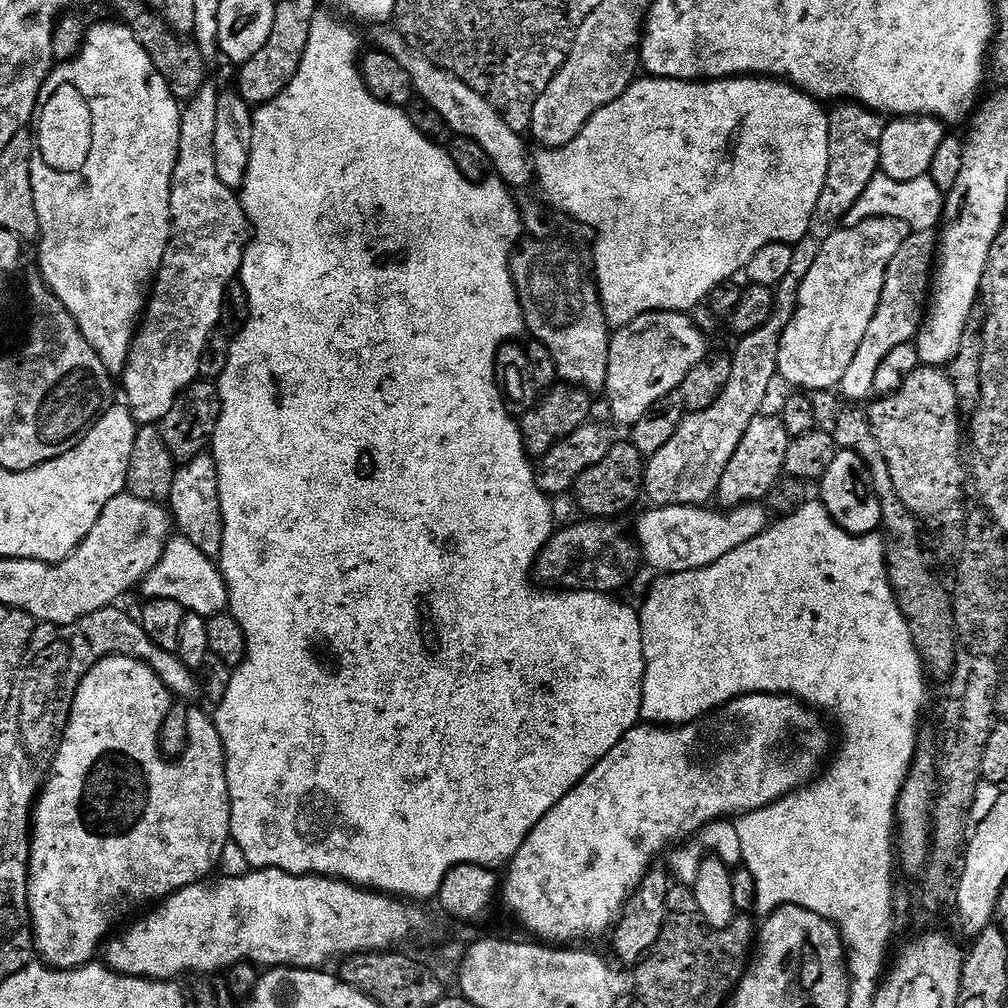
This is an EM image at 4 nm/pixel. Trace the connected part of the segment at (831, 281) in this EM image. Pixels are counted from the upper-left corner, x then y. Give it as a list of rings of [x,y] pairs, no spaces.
[[[874,217],[860,225],[837,228],[830,238],[826,238],[826,246],[822,246],[822,254],[814,261],[810,274],[802,281],[802,290],[798,294],[798,310],[782,333],[782,342],[778,350],[778,376],[782,381],[793,384],[793,389],[807,390],[809,393],[826,392],[839,385],[842,374],[854,356],[858,354],[858,346],[862,346],[862,338],[866,338],[866,330],[874,319],[874,310],[878,310],[878,302],[882,298],[882,286],[886,282],[886,272],[894,254],[898,254],[898,246],[908,237],[909,229],[902,221],[888,217]]]

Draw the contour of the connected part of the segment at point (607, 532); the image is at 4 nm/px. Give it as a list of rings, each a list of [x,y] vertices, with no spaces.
[[[584,518],[581,519],[581,524],[572,524],[569,528],[564,528],[561,530],[553,531],[552,537],[548,539],[548,544],[545,546],[542,551],[540,551],[540,556],[536,559],[536,566],[534,569],[534,576],[537,581],[541,585],[544,586],[551,586],[553,589],[560,590],[564,589],[570,592],[603,592],[605,594],[616,594],[619,593],[619,588],[624,588],[628,584],[628,579],[631,578],[632,575],[636,572],[636,567],[641,567],[642,564],[642,557],[640,555],[639,547],[634,546],[633,541],[629,539],[627,540],[626,537],[623,536],[622,533],[619,532],[618,529],[615,528],[615,523],[609,522],[607,519],[604,518]]]

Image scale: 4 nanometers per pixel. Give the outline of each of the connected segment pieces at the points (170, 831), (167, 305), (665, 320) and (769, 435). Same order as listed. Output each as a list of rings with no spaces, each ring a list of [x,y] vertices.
[[[107,656],[98,661],[84,675],[74,694],[74,706],[60,743],[60,749],[52,763],[52,770],[34,805],[34,815],[30,825],[32,849],[28,859],[28,909],[32,915],[32,943],[34,952],[49,968],[60,968],[69,972],[93,963],[102,945],[109,939],[108,931],[120,912],[120,903],[127,896],[137,896],[140,900],[163,902],[191,884],[207,881],[212,871],[217,871],[223,850],[231,837],[231,798],[227,788],[227,766],[224,758],[224,743],[216,729],[215,719],[202,709],[196,708],[188,716],[188,749],[181,754],[180,760],[171,764],[160,757],[160,727],[172,708],[174,697],[168,687],[158,678],[156,671],[142,660],[133,656]]]
[[[205,86],[192,100],[183,105],[180,113],[180,141],[178,158],[172,179],[172,237],[162,266],[150,288],[144,315],[132,340],[128,361],[122,373],[126,407],[132,412],[137,425],[156,426],[170,414],[174,402],[201,375],[200,363],[208,348],[212,331],[217,331],[224,294],[229,284],[240,275],[244,252],[248,249],[250,225],[241,197],[227,188],[218,178],[214,166],[214,122],[218,118],[218,92]]]
[[[651,312],[611,333],[606,397],[618,423],[625,426],[636,424],[654,402],[677,391],[686,374],[709,355],[708,340],[692,318],[682,312]]]
[[[761,414],[753,418],[750,426],[746,426],[746,434],[742,434],[742,442],[738,442],[738,450],[734,450],[734,458],[730,458],[730,466],[726,466],[726,474],[722,474],[722,482],[715,494],[715,499],[720,500],[719,507],[729,510],[768,497],[770,490],[785,475],[784,463],[789,439],[779,415]]]

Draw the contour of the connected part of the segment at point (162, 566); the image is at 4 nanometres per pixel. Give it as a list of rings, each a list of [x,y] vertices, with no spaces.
[[[183,538],[169,539],[164,548],[164,557],[142,581],[145,597],[148,600],[169,600],[178,602],[185,613],[193,612],[202,617],[219,616],[228,608],[228,587],[221,574],[217,561],[202,554],[194,542]]]

